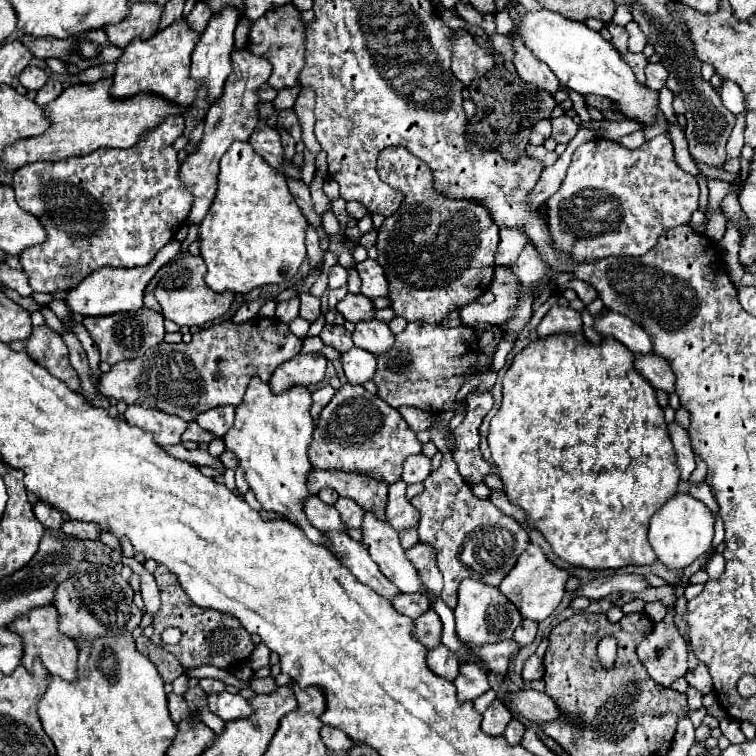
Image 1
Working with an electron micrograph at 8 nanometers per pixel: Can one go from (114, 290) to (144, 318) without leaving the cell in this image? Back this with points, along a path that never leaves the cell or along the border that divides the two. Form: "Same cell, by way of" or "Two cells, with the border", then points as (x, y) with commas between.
Two cells, with the border (85, 317), (100, 317), (105, 315), (114, 315), (115, 313), (120, 312), (135, 312), (139, 311), (139, 309), (142, 309), (144, 307)

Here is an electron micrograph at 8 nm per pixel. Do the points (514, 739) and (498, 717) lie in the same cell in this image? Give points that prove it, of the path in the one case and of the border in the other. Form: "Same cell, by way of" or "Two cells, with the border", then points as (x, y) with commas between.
Two cells, with the border (503, 736), (503, 733), (505, 732), (505, 729), (507, 728), (509, 721), (511, 721), (511, 719), (514, 717)

